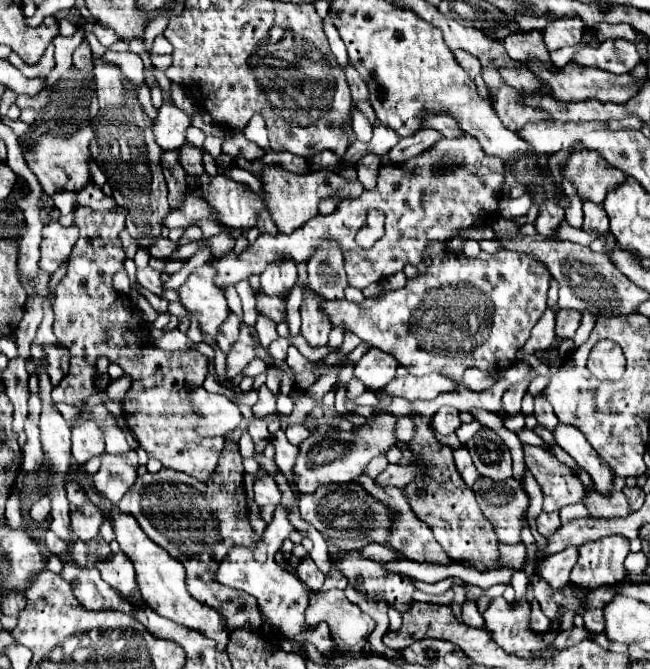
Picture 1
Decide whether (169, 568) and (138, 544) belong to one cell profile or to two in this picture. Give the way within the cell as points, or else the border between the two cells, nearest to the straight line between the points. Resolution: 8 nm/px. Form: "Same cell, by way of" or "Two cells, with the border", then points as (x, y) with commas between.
Same cell, by way of (151, 559)

